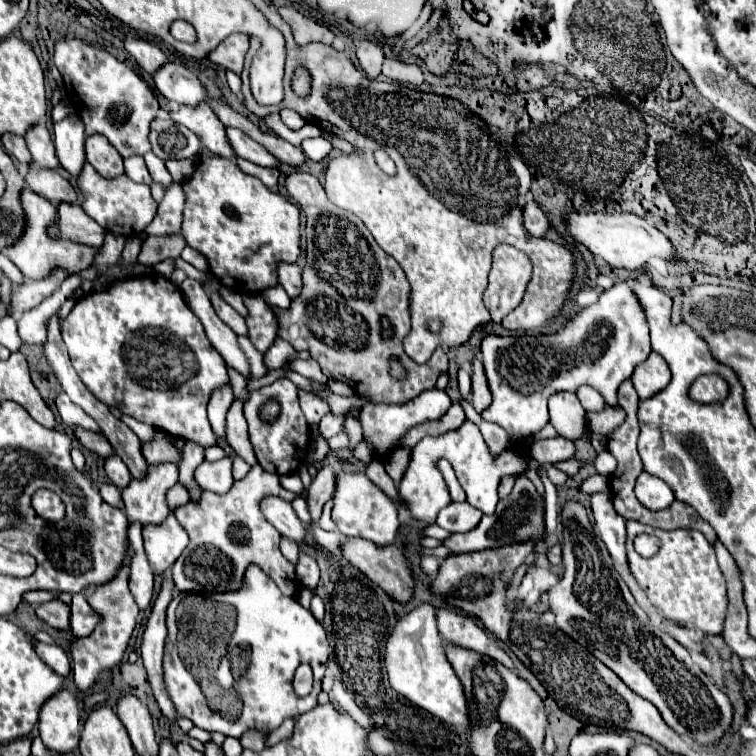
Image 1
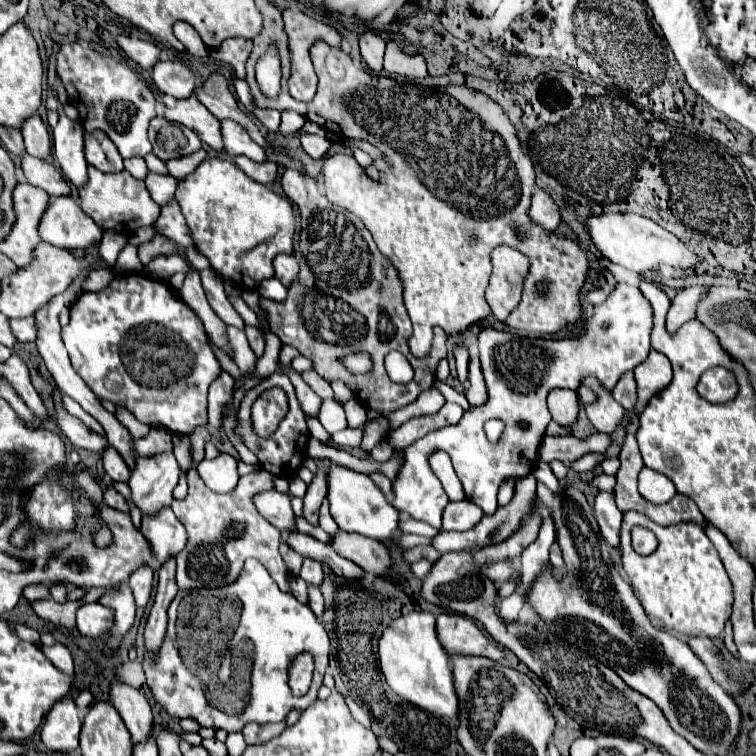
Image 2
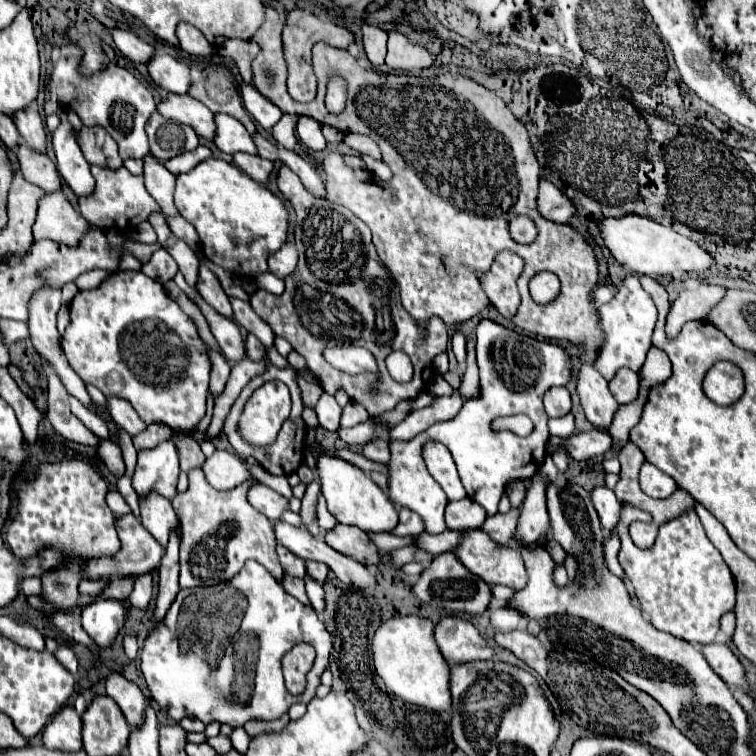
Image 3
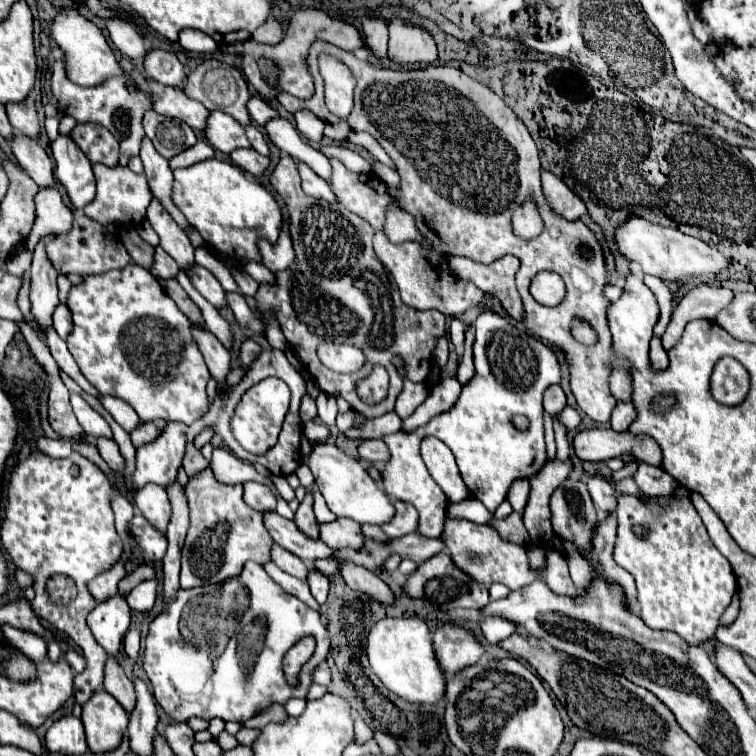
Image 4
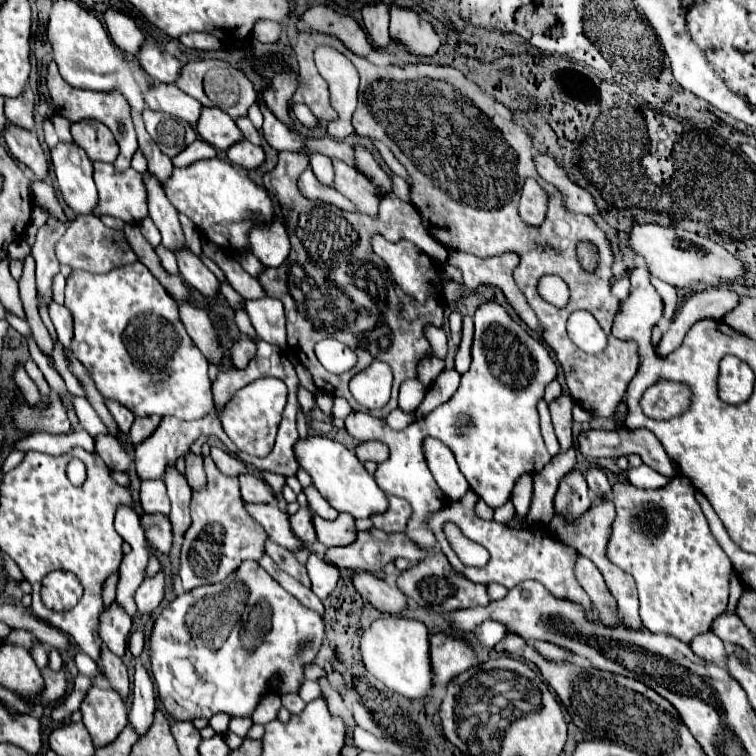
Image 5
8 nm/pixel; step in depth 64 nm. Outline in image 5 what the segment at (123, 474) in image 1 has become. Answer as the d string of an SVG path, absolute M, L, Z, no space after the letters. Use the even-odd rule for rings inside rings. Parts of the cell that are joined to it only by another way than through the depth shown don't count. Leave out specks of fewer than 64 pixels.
M110 434L96 436L96 454L104 460L104 464L110 470L128 472L128 468L132 464L132 458L124 452L120 442L114 436L110 436Z

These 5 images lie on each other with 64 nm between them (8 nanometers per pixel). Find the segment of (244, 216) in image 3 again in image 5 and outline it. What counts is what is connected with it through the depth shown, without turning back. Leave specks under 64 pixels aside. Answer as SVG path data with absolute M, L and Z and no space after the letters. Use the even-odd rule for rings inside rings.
M210 158L198 160L188 168L174 168L164 192L178 212L186 214L202 232L202 236L222 250L244 252L250 248L248 232L258 224L272 224L276 218L274 204L264 188L254 184L234 164Z

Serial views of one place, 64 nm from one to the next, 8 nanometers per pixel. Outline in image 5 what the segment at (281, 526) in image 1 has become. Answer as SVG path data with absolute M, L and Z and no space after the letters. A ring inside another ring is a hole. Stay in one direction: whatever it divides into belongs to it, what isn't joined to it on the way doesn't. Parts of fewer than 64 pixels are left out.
M240 476L240 490L242 490L242 498L248 504L270 504L274 502L272 490L268 484L260 482L254 476Z

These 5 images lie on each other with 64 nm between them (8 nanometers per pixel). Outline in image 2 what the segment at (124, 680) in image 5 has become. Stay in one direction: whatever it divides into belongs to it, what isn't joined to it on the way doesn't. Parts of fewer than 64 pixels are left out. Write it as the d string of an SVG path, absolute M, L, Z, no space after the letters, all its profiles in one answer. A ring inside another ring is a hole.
M112 682L110 698L112 706L118 710L128 732L132 734L132 742L140 744L148 740L152 734L152 712L146 698L136 688L122 682Z

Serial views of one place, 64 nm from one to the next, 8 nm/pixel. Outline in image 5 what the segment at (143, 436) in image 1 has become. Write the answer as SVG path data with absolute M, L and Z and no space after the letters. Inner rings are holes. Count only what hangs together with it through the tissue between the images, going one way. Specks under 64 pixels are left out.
M106 400L106 408L108 408L110 414L114 416L118 428L124 430L124 432L128 432L130 426L132 426L132 422L134 422L134 418L136 418L136 416L132 414L132 410L128 410L124 404L120 404L120 402L116 402L116 400Z

